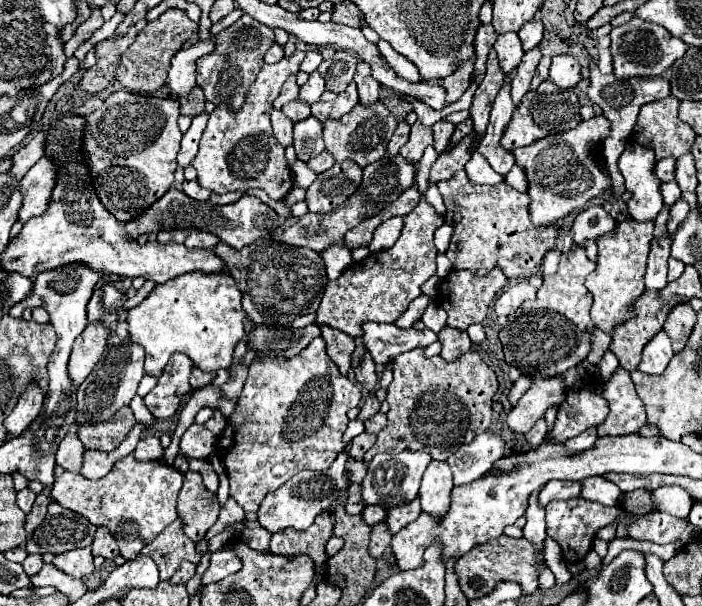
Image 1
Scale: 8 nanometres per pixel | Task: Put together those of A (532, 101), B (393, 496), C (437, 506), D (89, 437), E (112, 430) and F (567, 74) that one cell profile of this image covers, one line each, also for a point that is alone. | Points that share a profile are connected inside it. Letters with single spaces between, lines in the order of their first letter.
A
B
C
D E
F

